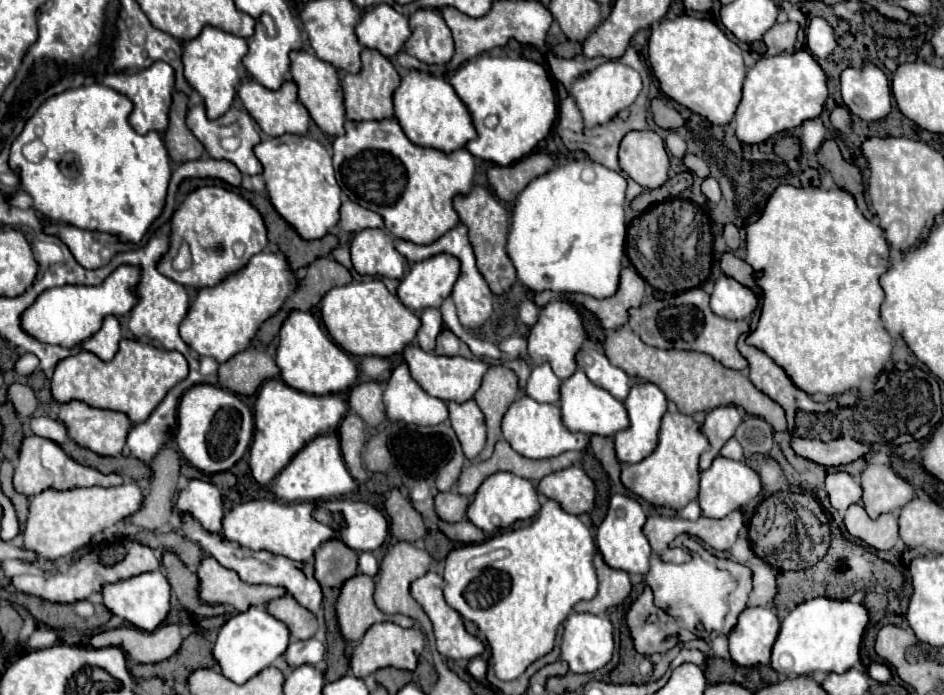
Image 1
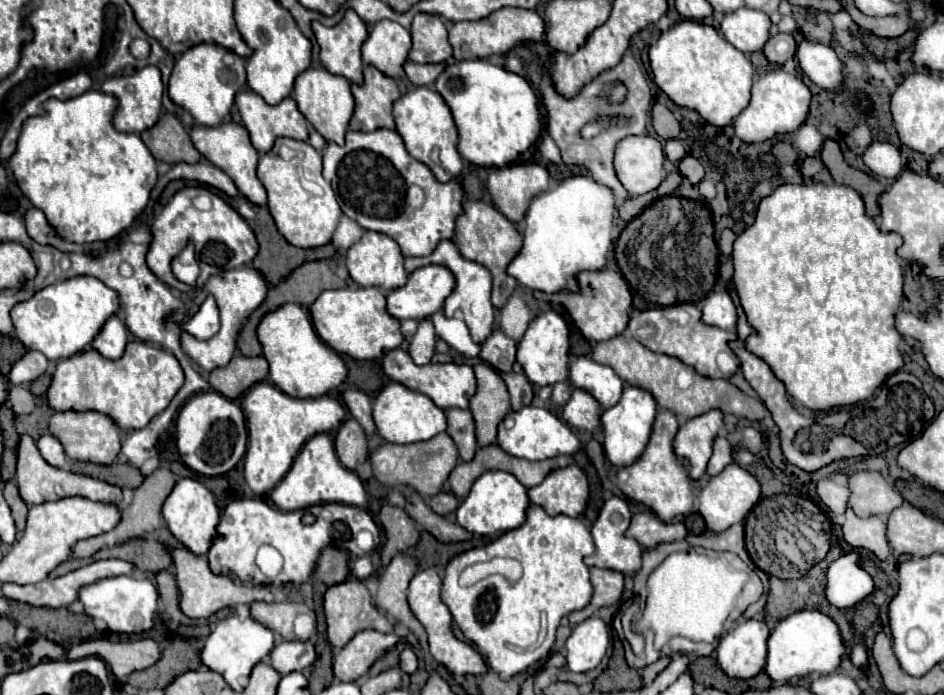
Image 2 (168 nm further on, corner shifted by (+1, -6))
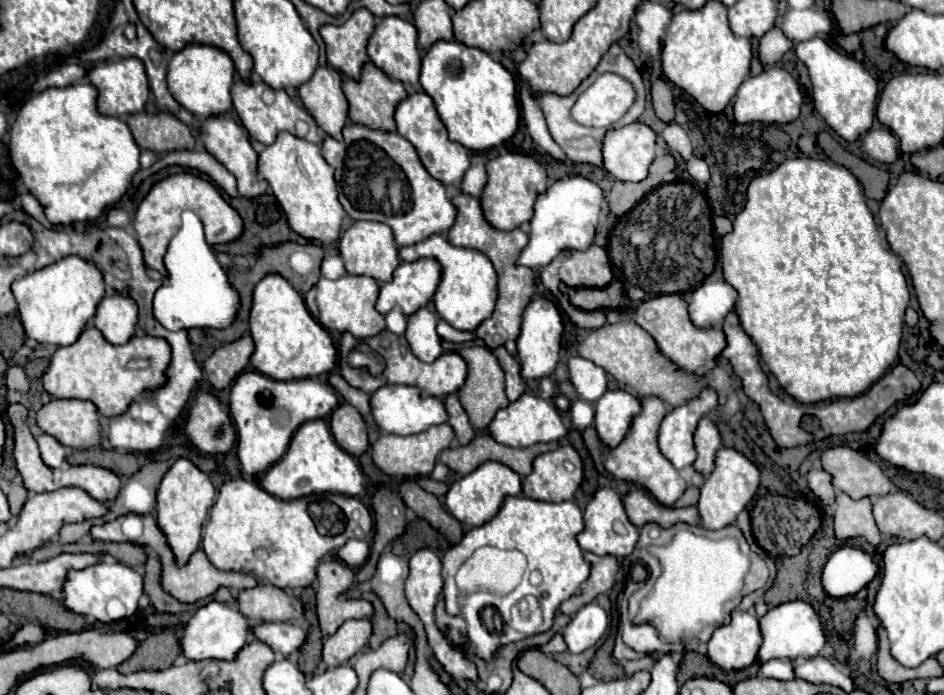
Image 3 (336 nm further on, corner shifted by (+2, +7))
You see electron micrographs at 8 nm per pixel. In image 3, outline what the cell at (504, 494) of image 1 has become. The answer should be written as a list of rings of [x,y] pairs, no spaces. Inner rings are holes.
[[[486,461],[480,467],[476,467],[470,475],[462,477],[450,487],[450,491],[446,493],[446,507],[464,525],[478,527],[484,525],[484,521],[490,521],[500,511],[504,497],[520,493],[522,493],[522,477],[516,471],[498,461]]]

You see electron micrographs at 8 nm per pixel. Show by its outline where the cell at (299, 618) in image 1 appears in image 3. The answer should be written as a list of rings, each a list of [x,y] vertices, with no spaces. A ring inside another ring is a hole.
[[[258,585],[254,589],[240,591],[238,609],[246,615],[246,619],[250,619],[252,625],[304,617],[304,607],[300,601],[274,585]]]

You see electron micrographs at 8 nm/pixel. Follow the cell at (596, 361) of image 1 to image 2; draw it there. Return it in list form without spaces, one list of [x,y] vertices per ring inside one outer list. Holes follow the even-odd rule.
[[[577,356],[569,364],[569,382],[575,388],[589,392],[603,410],[615,406],[623,392],[621,378],[603,364],[597,364],[591,358]]]

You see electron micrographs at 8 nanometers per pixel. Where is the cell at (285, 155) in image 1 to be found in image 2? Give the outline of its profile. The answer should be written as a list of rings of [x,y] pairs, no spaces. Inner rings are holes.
[[[279,138],[275,148],[259,158],[257,178],[267,190],[269,212],[287,242],[297,248],[315,248],[331,242],[341,218],[341,208],[331,184],[321,174],[321,152],[307,142]]]

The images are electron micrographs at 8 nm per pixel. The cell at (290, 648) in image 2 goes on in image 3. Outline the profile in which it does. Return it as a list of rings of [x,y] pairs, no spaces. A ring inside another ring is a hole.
[[[264,623],[256,625],[252,631],[258,641],[266,643],[274,653],[284,657],[298,651],[306,641],[306,631],[290,623]]]

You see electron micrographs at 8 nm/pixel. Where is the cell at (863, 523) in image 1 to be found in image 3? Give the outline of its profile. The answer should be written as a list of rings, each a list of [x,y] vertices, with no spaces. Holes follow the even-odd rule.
[[[846,493],[836,495],[836,513],[834,513],[834,531],[838,539],[864,537],[868,543],[880,543],[880,529],[872,517],[872,501],[860,499],[854,501]]]

